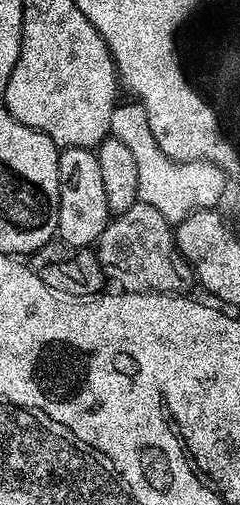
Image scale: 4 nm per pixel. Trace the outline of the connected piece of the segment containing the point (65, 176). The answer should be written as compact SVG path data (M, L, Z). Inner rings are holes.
M67 146L58 155L60 204L57 237L73 246L93 247L112 217L94 150Z

